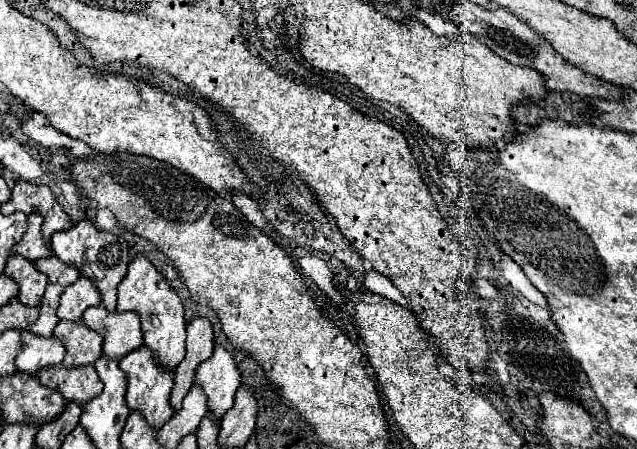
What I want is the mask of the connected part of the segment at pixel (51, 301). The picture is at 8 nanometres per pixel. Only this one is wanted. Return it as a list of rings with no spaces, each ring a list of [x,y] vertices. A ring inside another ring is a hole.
[[[49,284],[45,290],[45,296],[41,300],[39,306],[39,318],[35,324],[31,324],[27,328],[27,332],[41,336],[41,338],[49,338],[53,334],[53,328],[57,324],[57,306],[59,306],[59,296],[61,296],[63,288],[59,284]]]

